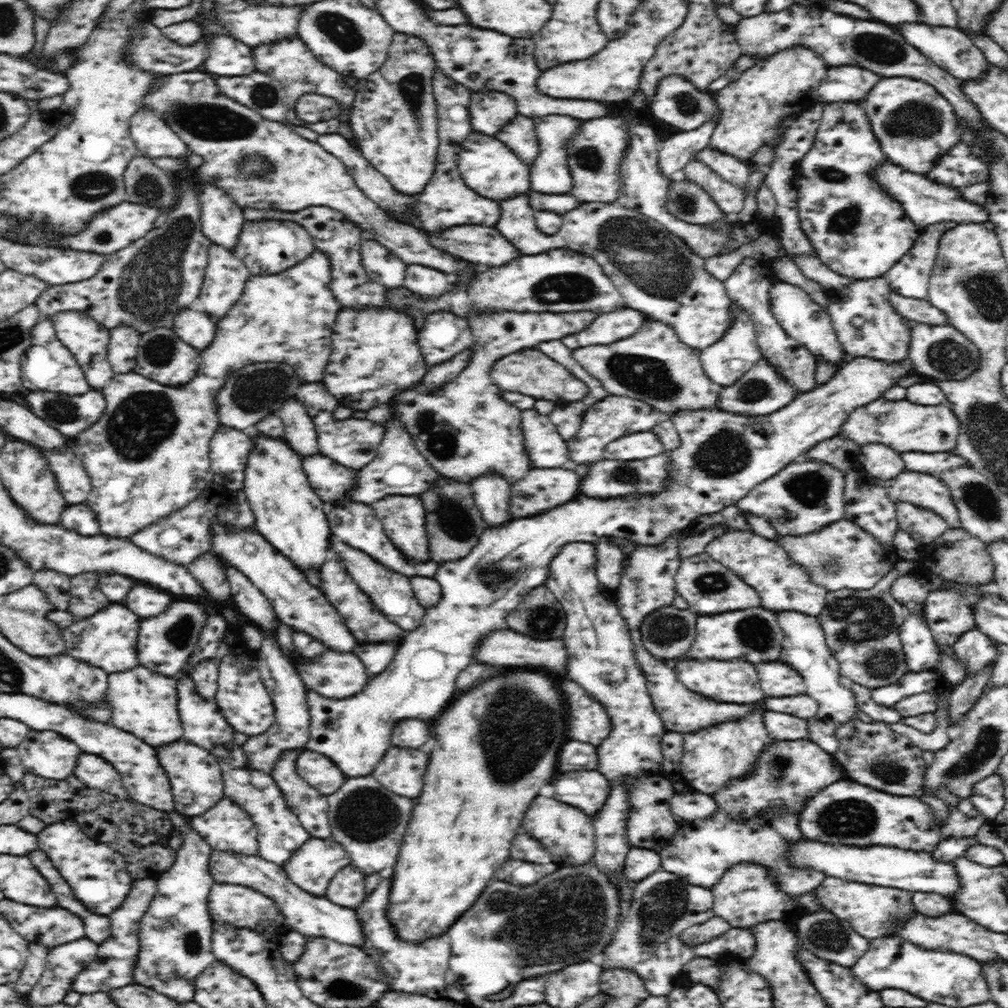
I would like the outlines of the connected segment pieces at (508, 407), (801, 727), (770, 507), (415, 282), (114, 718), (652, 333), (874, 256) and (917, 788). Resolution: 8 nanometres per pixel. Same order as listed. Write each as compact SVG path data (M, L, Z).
M591 310L563 313L474 311L467 316L473 343L472 360L464 371L453 382L432 393L422 393L420 384L405 389L387 403L388 408L392 415L399 414L416 449L441 476L470 484L486 472L495 472L508 485L514 485L533 466L524 445L524 435L520 434L521 411L499 394L491 376L494 364L509 354L535 349L541 342L576 334L588 328L597 316Z
M766 712L764 724L776 740L808 739L808 721L782 712Z
M795 460L765 482L758 484L736 506L742 512L768 517L780 536L804 536L844 519L846 470L838 470L825 462Z
M409 264L403 286L426 300L426 298L436 298L436 296L446 294L455 282L455 275L448 275L421 264Z
M138 665L124 672L108 674L105 700L111 710L111 723L154 748L170 744L183 738L180 713L178 713L178 676L164 676L152 669Z
M649 319L638 328L638 332L636 334L632 334L632 336L629 336L628 338L622 339L622 340L616 340L614 344L606 344L600 345L600 344L593 344L588 345L584 348L576 348L576 350L572 351L572 356L578 360L578 364L582 364L582 367L588 374L592 374L600 383L601 386L610 394L610 395L616 395L616 396L623 396L623 397L630 397L639 401L644 401L644 403L650 405L652 408L656 408L659 412L662 412L663 414L666 414L667 416L674 416L676 412L682 412L684 410L685 412L696 412L696 410L708 410L708 408L714 408L716 407L717 410L720 410L719 406L717 406L717 398L720 394L722 388L716 384L716 382L713 382L706 376L704 370L702 369L702 364L700 361L700 352L694 351L694 349L686 347L686 344L680 342L680 339L678 338L678 335L676 334L676 331L673 330L671 326L668 326L667 324L664 324L663 322L660 322L659 320L653 320Z
M826 104L823 110L814 146L795 168L800 226L817 257L830 270L854 280L873 279L887 274L913 247L921 229L908 218L900 203L888 196L873 178L875 168L888 160L880 149L866 112L858 104Z
M852 718L850 722L836 728L836 734L838 734L836 737L840 744L833 755L846 778L896 796L918 795L924 787L924 774L926 774L927 767L922 759L922 749L915 746L908 737L892 731L886 723L878 721L866 723L860 719Z

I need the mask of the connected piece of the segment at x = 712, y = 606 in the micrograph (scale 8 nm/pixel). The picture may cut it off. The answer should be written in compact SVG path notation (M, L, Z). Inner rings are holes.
M705 552L684 558L675 574L675 592L684 597L689 608L699 615L720 614L728 611L760 607L760 595L721 562Z

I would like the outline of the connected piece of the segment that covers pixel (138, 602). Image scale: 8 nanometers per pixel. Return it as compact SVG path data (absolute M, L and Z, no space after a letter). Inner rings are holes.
M134 586L132 592L128 592L124 604L136 612L142 618L150 618L150 616L158 616L162 614L170 604L172 604L172 596L166 592L160 592L156 588L148 588L148 586Z

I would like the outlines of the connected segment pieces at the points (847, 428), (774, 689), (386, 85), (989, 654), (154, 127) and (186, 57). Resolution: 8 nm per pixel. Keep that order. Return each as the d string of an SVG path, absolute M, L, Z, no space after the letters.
M884 397L860 406L840 427L844 437L861 447L866 443L884 444L899 453L903 452L951 452L958 442L960 420L950 410L948 402L938 406L920 406L909 400L888 400Z
M768 662L756 666L760 688L766 696L798 696L804 694L804 680L793 668L782 662Z
M395 32L386 62L366 78L358 79L348 123L354 134L358 150L370 167L381 172L390 184L404 195L416 196L424 190L433 175L439 150L438 107L432 80L437 64L430 47L423 38Z
M968 630L953 644L956 659L966 667L966 676L980 672L998 656L995 643L980 630Z
M138 109L129 120L129 131L138 155L160 158L182 158L190 151L187 144L168 126L168 123L152 109Z
M144 24L130 42L126 61L160 76L196 70L204 64L208 48L206 38L200 38L192 46L180 46L164 38L152 24Z

